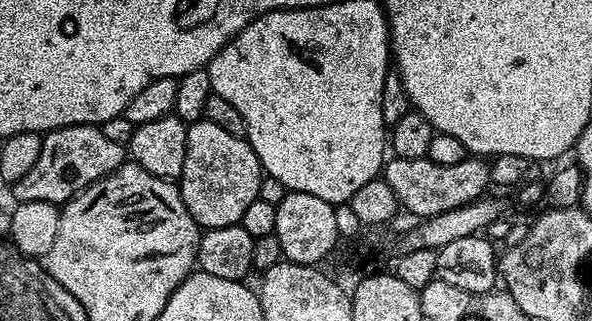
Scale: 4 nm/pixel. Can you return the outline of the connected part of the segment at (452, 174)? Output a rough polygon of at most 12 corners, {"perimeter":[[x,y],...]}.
{"perimeter":[[390,158],[384,179],[414,218],[472,204],[488,164]]}

